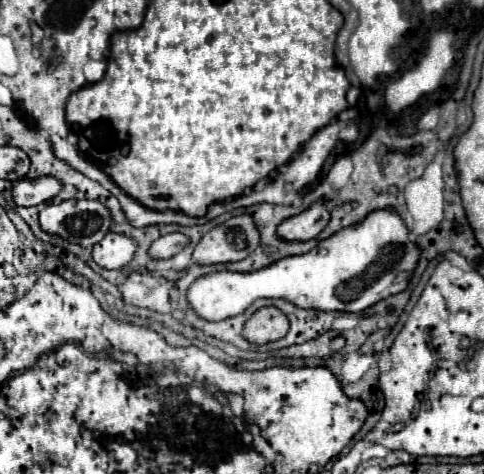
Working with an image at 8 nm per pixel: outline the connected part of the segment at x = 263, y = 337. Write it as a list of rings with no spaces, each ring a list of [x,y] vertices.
[[[263,307],[255,311],[243,327],[243,337],[249,343],[265,345],[285,337],[289,331],[289,319],[277,307]]]

